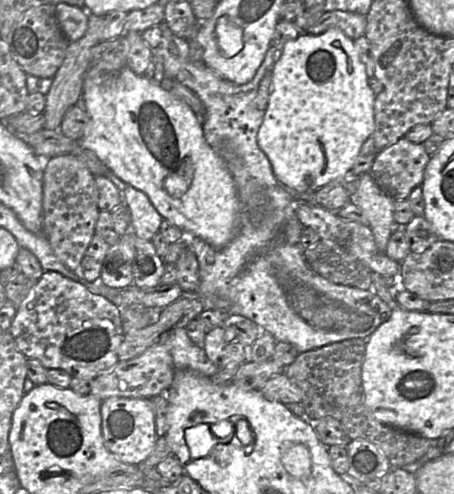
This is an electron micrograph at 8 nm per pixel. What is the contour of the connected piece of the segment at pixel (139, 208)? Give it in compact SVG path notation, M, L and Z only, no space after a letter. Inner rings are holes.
M127 186L124 194L124 205L131 215L131 232L141 239L152 240L160 230L163 217L142 191Z

